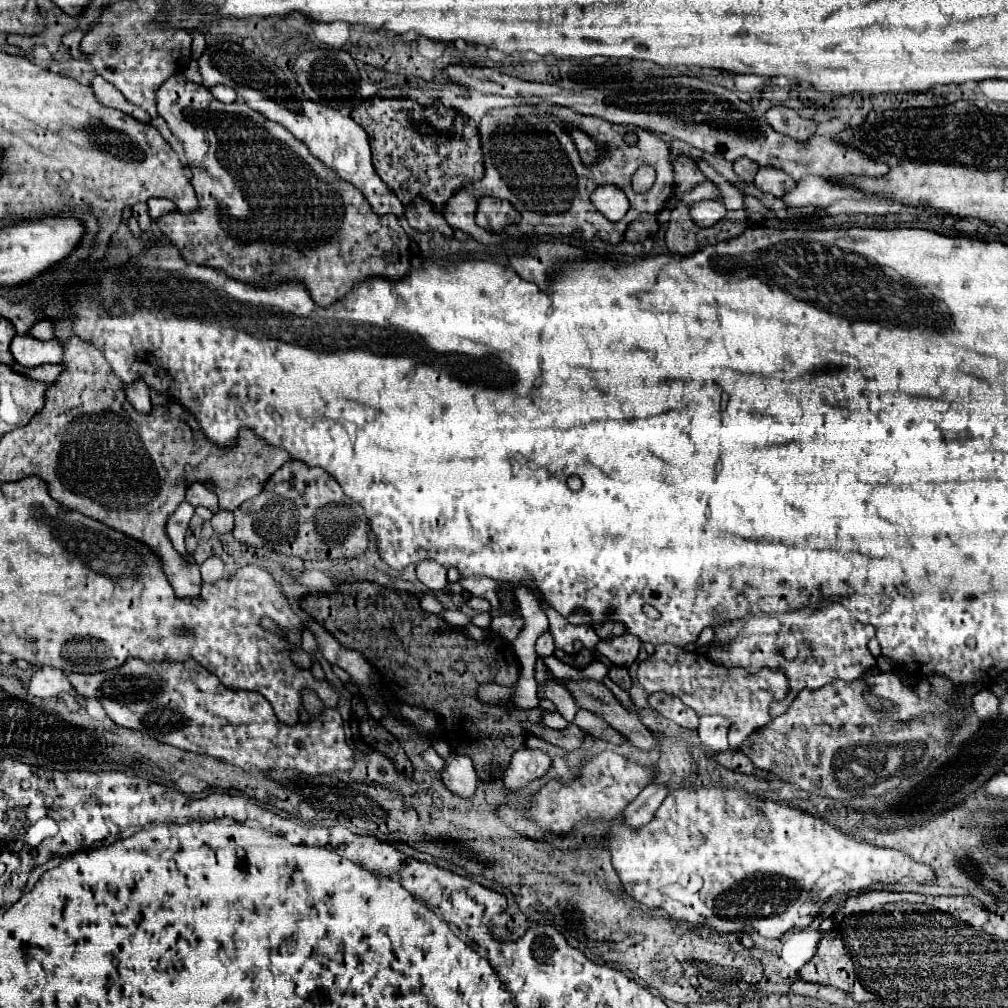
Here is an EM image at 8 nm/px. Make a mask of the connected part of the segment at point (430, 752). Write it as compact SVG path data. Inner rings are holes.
M431 747L424 752L423 757L431 769L435 769L435 771L441 771L445 767L445 759L440 757Z

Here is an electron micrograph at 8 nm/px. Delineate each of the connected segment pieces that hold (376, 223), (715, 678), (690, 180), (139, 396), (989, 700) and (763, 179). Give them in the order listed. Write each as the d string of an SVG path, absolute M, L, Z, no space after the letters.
M175 73L161 85L157 91L157 111L183 143L185 167L191 171L191 185L199 201L195 213L175 211L157 219L161 233L173 239L183 259L223 269L229 277L255 287L301 281L319 307L333 305L353 285L369 277L397 281L409 273L409 237L397 217L377 217L355 185L341 181L333 169L313 157L307 145L297 141L283 125L269 121L247 105L241 107L239 101L217 101L209 89L187 81L183 73Z
M659 645L647 661L641 661L637 681L649 693L663 691L679 697L699 715L723 715L731 719L733 727L729 731L729 747L733 751L741 747L745 737L771 721L769 703L781 701L787 695L787 677L783 671L761 669L757 675L751 675L745 669L725 669L711 663L705 655L687 653L677 645Z
M675 155L673 157L673 167L675 167L675 193L691 191L697 183L705 179L705 175L697 169L693 159Z
M137 383L135 387L125 387L125 391L127 391L127 399L135 411L151 413L153 406L151 399L149 399L149 389L145 383Z
M983 689L973 697L973 711L981 719L989 719L989 717L997 715L997 709L999 709L999 699L993 695L993 691Z
M761 167L761 169L757 171L753 183L755 183L759 189L769 191L769 193L775 195L775 197L781 197L781 195L789 189L791 183L795 185L795 181L793 181L789 175L785 175L785 171L773 169L773 167Z

